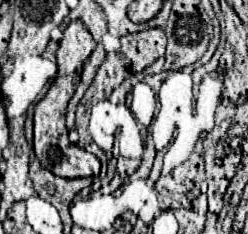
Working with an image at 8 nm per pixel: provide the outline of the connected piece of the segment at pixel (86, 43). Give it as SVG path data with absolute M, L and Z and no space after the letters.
M72 20L66 26L64 38L58 44L58 52L56 52L58 74L56 74L48 94L34 108L34 152L36 152L36 158L40 160L40 164L44 164L44 168L52 170L56 176L62 176L62 178L94 176L92 154L78 148L76 144L68 142L68 130L66 130L66 122L64 122L68 100L72 98L72 94L80 82L82 64L90 56L94 46L96 46L96 42L92 40L92 36L88 36L86 26L80 20Z

